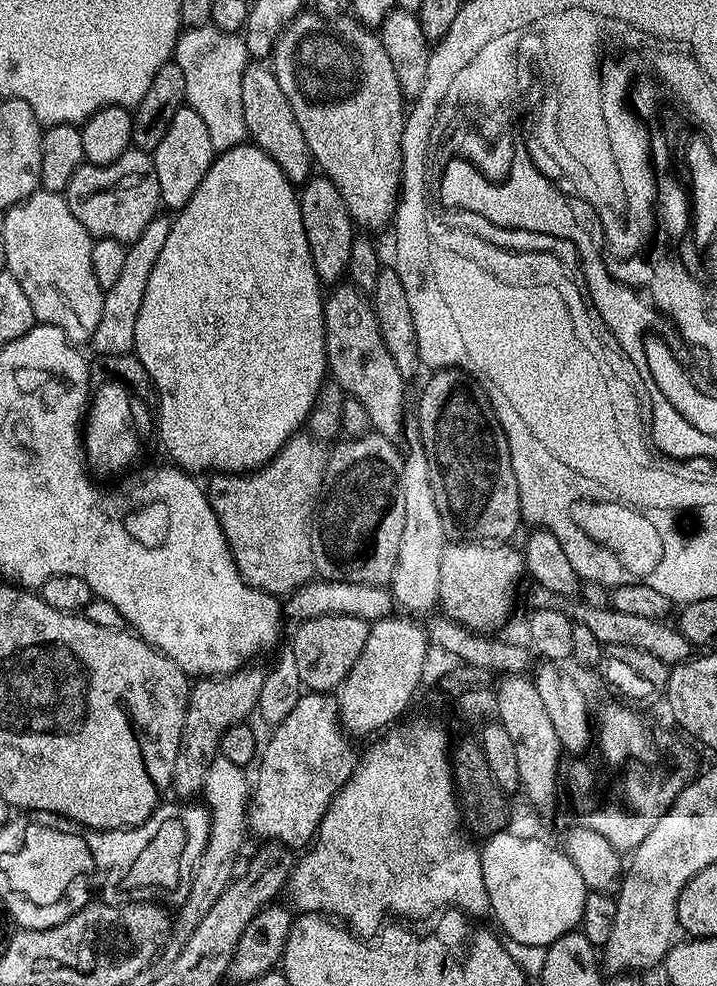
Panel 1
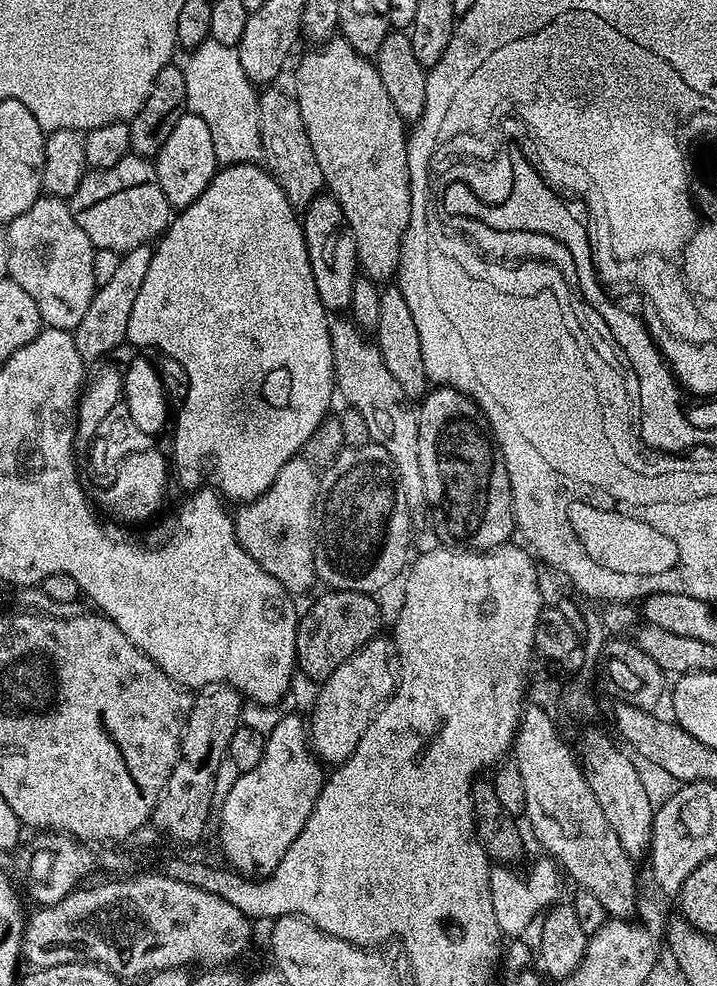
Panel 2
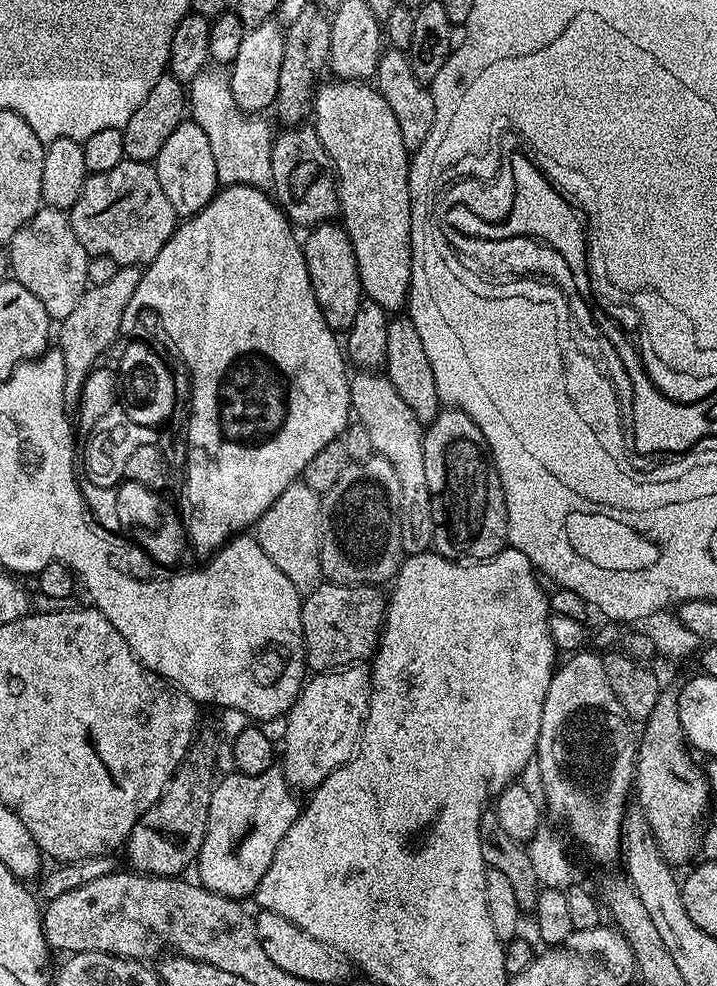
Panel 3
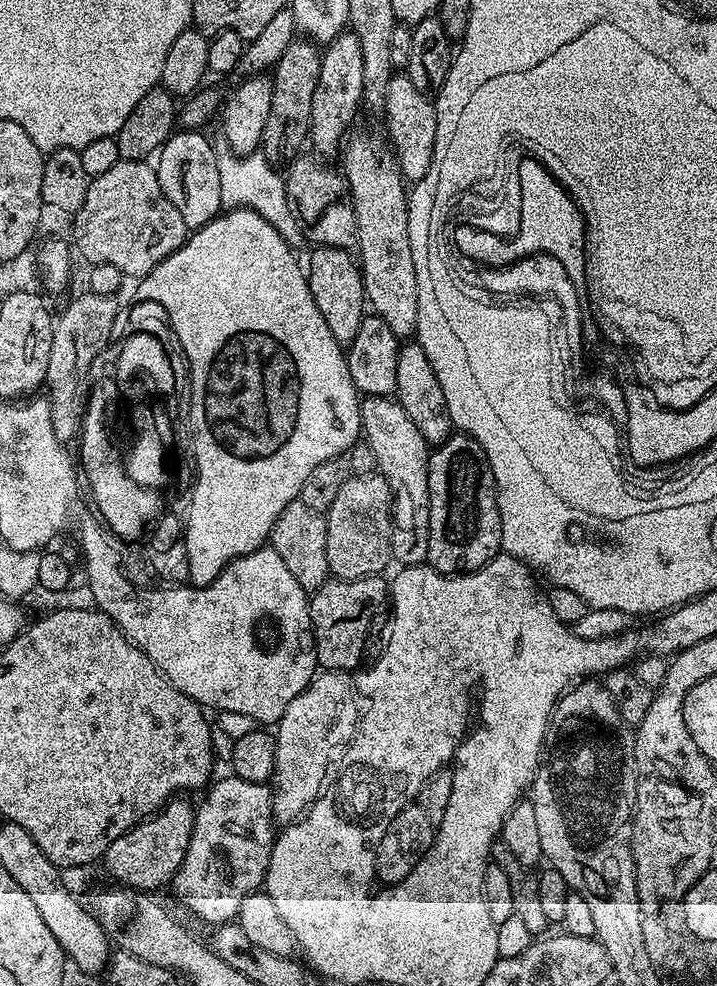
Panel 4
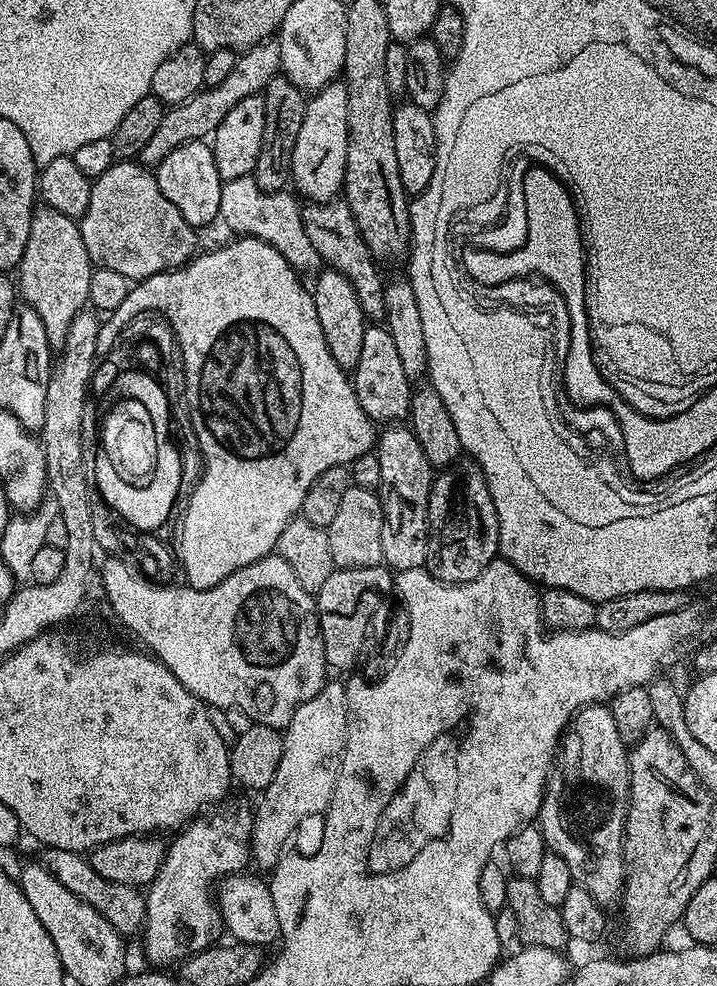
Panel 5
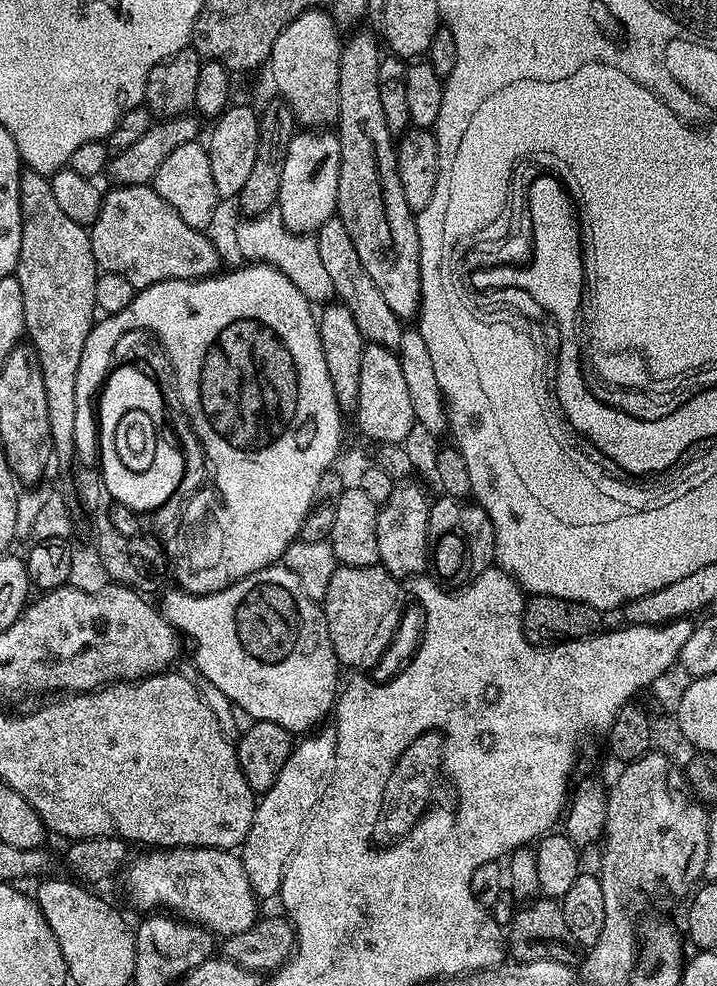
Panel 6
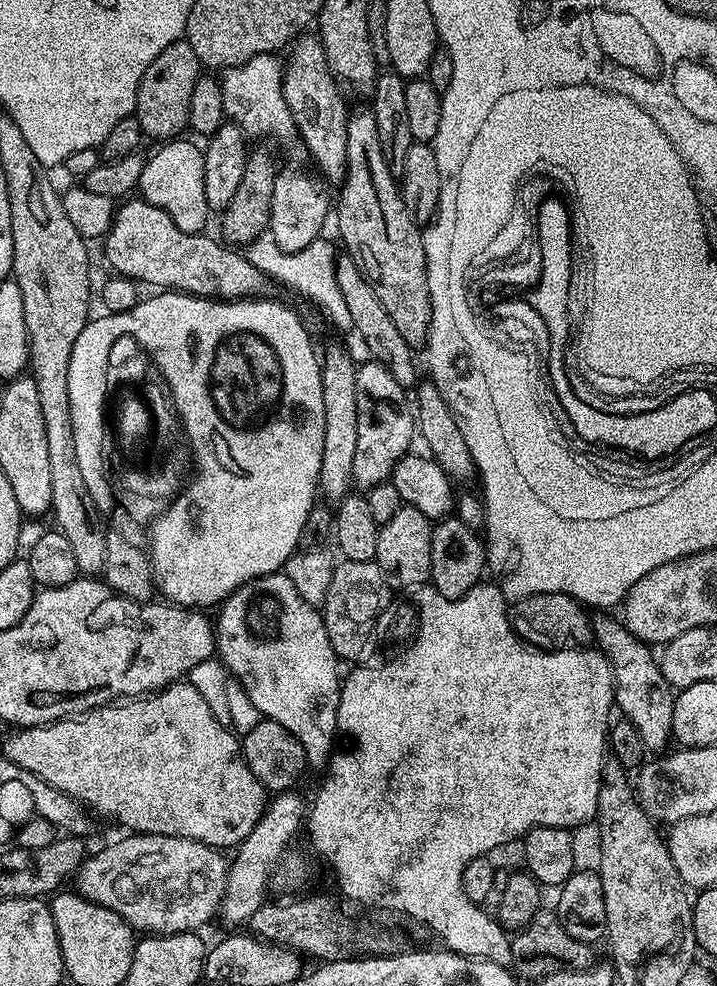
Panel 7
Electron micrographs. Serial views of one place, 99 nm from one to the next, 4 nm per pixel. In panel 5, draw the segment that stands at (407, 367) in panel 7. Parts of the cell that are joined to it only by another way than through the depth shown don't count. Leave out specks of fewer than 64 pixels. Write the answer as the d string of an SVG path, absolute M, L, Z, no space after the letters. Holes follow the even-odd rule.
M337 198L327 204L305 203L299 209L302 226L306 236L321 256L329 269L342 274L354 286L354 294L358 294L358 306L362 306L365 317L372 322L383 321L384 318L384 285L385 279L380 278L377 261L371 250L366 246L358 226L354 222L354 214L343 199Z

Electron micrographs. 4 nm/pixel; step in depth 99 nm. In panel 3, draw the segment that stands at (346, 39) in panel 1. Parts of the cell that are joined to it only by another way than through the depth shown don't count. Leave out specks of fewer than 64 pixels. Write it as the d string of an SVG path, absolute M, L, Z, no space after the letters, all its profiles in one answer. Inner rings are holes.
M332 78L329 81L329 84L321 83L316 90L314 97L314 127L322 146L326 146L326 154L330 154L332 164L336 167L336 186L340 194L339 215L344 216L342 227L348 232L350 242L354 246L354 258L358 262L358 274L360 275L360 291L367 299L378 302L378 306L385 308L389 314L396 314L407 305L408 291L412 285L412 199L410 198L410 186L408 185L410 150L406 146L406 142L402 142L402 130L398 126L398 118L394 118L390 106L386 106L386 98L382 98L379 88L371 83L359 80Z

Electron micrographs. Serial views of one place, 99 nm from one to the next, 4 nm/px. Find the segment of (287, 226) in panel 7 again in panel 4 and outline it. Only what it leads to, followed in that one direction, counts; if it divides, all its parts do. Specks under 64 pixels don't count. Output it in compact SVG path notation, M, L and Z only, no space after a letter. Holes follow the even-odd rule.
M351 30L340 33L322 52L320 69L318 70L318 86L314 86L314 106L312 107L312 131L310 144L321 157L332 158L341 151L356 111L361 111L364 99L364 83L362 82L362 46L358 46L358 38Z

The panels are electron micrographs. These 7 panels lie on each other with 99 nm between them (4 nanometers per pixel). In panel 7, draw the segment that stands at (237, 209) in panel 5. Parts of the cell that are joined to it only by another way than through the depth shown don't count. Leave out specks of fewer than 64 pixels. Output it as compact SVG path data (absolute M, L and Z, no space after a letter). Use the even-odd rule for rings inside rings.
M265 234L258 237L252 244L247 245L246 255L248 261L256 269L262 270L264 276L275 283L278 281L296 290L326 312L336 329L351 333L354 330L353 318L350 317L350 312L346 309L346 302L343 301L342 292L338 289L336 274L338 248L334 242L333 244L321 236L306 246L304 250L283 252L281 247L274 242L272 236Z

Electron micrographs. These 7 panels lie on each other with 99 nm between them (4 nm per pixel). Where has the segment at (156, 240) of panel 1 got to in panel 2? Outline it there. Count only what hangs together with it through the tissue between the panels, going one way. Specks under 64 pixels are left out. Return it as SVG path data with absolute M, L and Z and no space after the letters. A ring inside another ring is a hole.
M147 244L123 253L118 262L118 270L110 277L110 282L99 285L92 296L89 308L74 329L78 354L86 362L96 360L100 355L110 354L114 346L125 343L130 322L130 310L136 304L138 290L144 288L146 270L150 270L153 249Z

